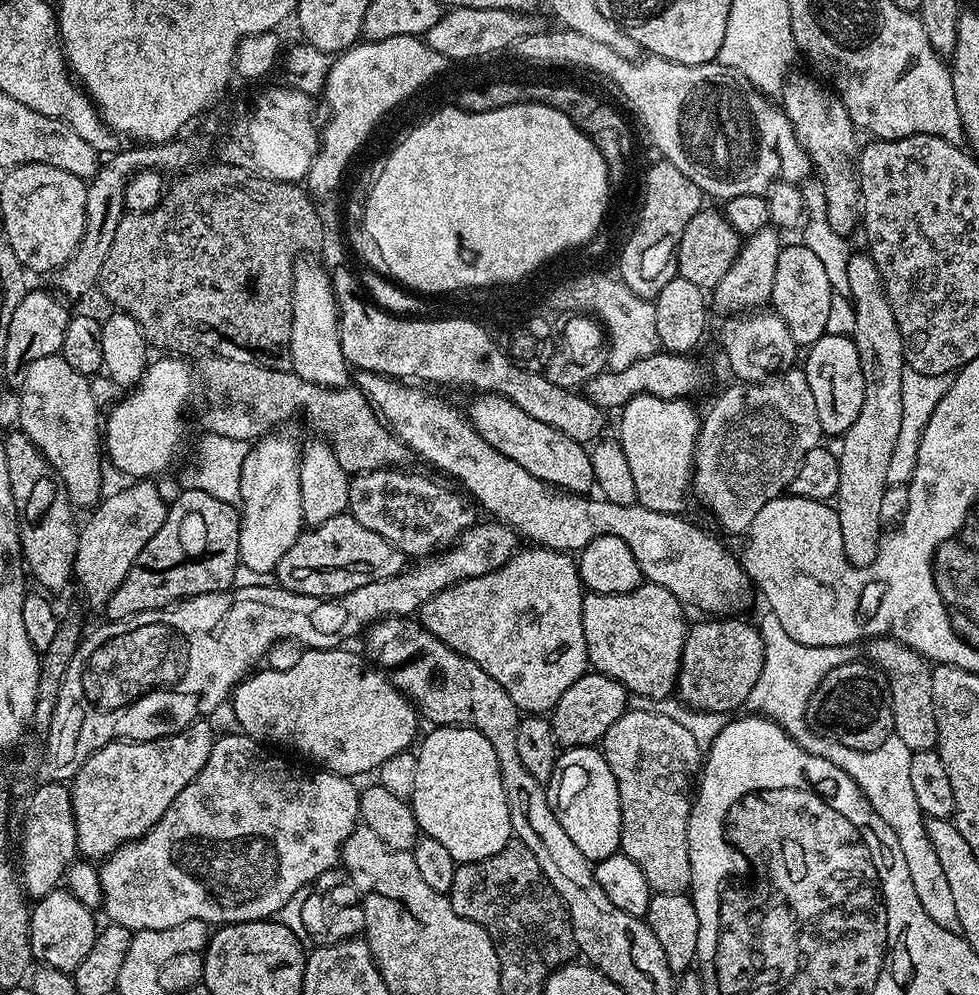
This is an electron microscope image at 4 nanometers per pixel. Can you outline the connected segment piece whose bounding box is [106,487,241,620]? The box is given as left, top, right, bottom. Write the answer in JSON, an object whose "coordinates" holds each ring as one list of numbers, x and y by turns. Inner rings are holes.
{"coordinates":[[185,487,183,491,176,501,171,501,162,530,146,542,122,586,108,599,108,620,121,620,147,608,165,608,190,596,226,592,237,583,236,568,241,567,241,513,236,506,219,501,206,490]]}

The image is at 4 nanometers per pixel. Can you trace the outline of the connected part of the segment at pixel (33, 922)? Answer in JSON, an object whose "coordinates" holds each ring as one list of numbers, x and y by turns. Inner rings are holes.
{"coordinates":[[61,886,50,894,39,897,30,908,30,942,33,957,62,973,75,972,78,962,82,962,82,958,90,954,90,946,94,946,96,941,98,923,96,924,92,915,93,909,85,906,67,887]]}

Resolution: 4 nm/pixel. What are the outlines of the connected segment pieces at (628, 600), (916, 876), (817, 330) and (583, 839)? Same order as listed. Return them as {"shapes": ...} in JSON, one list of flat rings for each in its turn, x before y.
{"shapes":[[[649,582,626,594,602,594,588,592,582,602,584,637,588,643,588,662,595,671,620,681,633,697,645,696,652,702,667,700,677,691,677,677,680,674,684,641,690,631,690,624,684,621,685,605,660,585]],[[777,622,763,626,762,632,767,637,767,656,762,674,752,688,745,707,753,713,760,713,775,721,795,741,800,748,810,754,826,758,838,766,860,787,862,794,870,802,873,812,894,830,898,842,902,846,902,854,906,854,906,870,910,870,910,882,914,882,914,894,918,894,918,902,922,902,922,910,938,922,938,926,955,929,958,925,958,911,954,908,953,895,950,894,949,883,942,872,941,863,927,837,925,815,918,806,918,798,914,798,914,786,910,786,910,758,912,749,902,742,898,735,890,735,880,748,869,752,854,750,850,746,842,746,830,738,820,736,811,728,807,719,809,700,814,690,824,680,824,676,843,664,853,663,853,649,841,648,808,648,799,644,794,638,787,636,786,630]],[[802,242,785,243,778,254,778,270,774,270,774,290,770,304,789,328,797,346,813,344,828,332,833,295,821,259]],[[599,747,565,748,559,753,556,762,556,796,554,792,554,807,558,822,562,822,562,830,566,830,570,842,586,854,586,858,593,862,610,858,620,851,620,835,622,834,622,806,618,794,618,782,606,762,603,751]]]}

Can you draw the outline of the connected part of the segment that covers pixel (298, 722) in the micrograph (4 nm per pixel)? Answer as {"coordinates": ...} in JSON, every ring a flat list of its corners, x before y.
{"coordinates":[[344,646,309,648,301,651,301,656,289,668,257,671,241,680,230,697,230,709,240,723,239,731,254,740,285,744,304,756,313,756,321,769,349,778,356,778,359,772,368,772,371,768,372,771,379,769,382,762,409,751,417,739,418,713,412,701,393,686,381,669,369,663,363,655,355,656,348,650]]}

